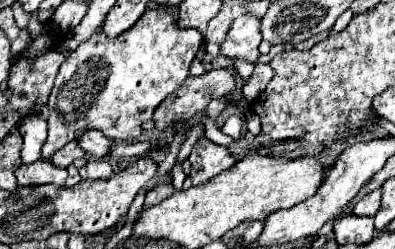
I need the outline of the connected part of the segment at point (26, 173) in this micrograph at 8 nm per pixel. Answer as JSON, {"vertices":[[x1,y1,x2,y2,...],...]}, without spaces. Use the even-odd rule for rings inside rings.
{"vertices":[[38,160,32,164,22,164,16,170,18,186,34,186,34,184,56,184,62,186,68,172,66,168,54,166,50,160]]}

